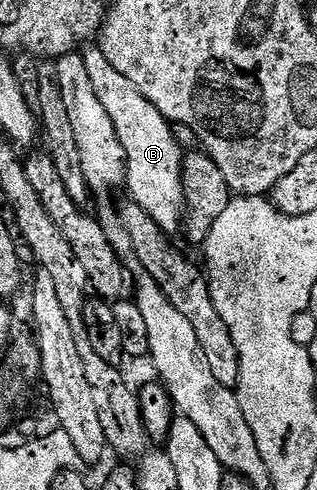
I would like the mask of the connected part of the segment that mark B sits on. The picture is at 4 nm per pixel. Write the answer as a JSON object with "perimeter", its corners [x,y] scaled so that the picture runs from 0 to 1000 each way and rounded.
{"perimeter":[[[319,98],[284,100],[297,102],[268,104],[259,110],[259,120],[278,139],[278,155],[290,163],[303,196],[315,196],[315,212],[328,212],[328,220],[341,220],[341,233],[353,237],[353,253],[366,253],[366,273],[379,278],[379,290],[391,294],[397,310],[397,373],[404,390],[410,388],[407,402],[429,416],[442,416],[442,424],[454,424],[467,433],[467,441],[479,441],[479,449],[492,449],[492,457],[505,457],[505,465],[517,476],[539,482],[558,480],[558,469],[565,476],[580,461],[587,394],[574,373],[580,308],[555,294],[555,284],[543,273],[543,255],[454,198],[442,188],[442,180],[429,180],[429,171],[416,171],[416,163],[397,161],[394,155],[379,155],[379,147],[366,147],[366,139],[353,139],[353,131],[341,131],[341,122]]]}

